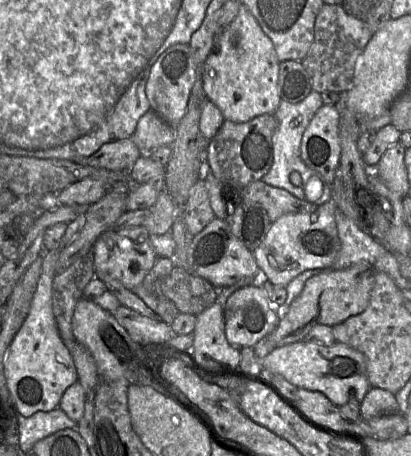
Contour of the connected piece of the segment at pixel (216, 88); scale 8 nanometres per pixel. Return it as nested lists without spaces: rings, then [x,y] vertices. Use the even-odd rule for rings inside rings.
[[[244,5],[240,6],[237,16],[219,31],[214,49],[200,67],[206,99],[218,107],[224,120],[235,123],[274,114],[281,101],[278,72],[279,61],[271,39]]]

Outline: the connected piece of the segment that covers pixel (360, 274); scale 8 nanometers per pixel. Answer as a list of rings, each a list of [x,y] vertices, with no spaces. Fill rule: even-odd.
[[[358,263],[309,278],[301,293],[292,301],[287,311],[282,313],[276,329],[271,334],[274,348],[304,340],[316,325],[333,327],[362,313],[369,304],[375,275],[373,264]]]

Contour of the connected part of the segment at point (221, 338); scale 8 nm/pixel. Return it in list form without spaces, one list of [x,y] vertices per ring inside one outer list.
[[[214,303],[196,315],[191,352],[201,367],[210,374],[226,376],[240,373],[238,347],[228,343],[225,336],[223,306]]]

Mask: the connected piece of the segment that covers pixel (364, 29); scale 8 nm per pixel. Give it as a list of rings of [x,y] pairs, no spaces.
[[[324,4],[319,10],[313,29],[313,42],[300,61],[307,72],[311,89],[318,92],[346,93],[352,86],[355,64],[372,37],[365,22],[348,15],[342,5]]]

